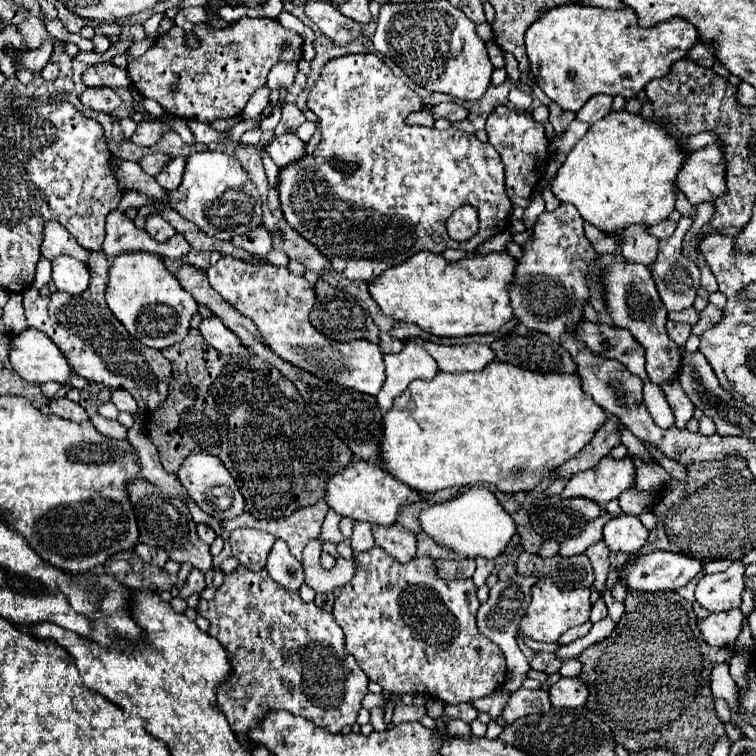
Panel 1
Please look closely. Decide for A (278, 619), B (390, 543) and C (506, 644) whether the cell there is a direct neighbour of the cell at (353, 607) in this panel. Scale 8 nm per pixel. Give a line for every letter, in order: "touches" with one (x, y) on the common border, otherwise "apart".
A: touches (345, 648)
B: touches (391, 555)
C: touches (492, 642)

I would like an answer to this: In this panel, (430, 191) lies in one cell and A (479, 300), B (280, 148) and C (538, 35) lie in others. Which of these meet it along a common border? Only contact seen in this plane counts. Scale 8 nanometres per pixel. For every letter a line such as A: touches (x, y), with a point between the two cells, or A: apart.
A: touches (405, 261)
B: touches (294, 163)
C: apart

